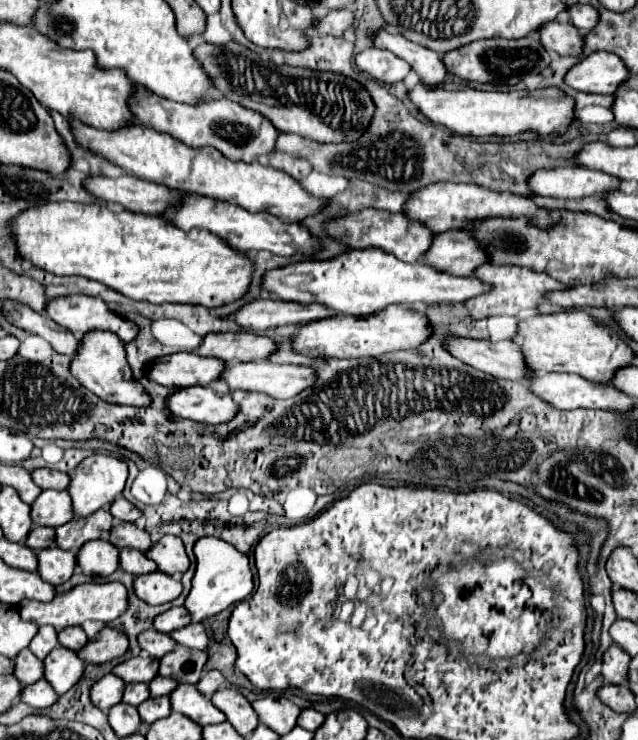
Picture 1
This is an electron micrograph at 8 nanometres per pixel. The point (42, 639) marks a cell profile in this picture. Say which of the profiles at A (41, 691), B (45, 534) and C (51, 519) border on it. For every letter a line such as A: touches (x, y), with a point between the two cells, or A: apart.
A: apart
B: apart
C: apart

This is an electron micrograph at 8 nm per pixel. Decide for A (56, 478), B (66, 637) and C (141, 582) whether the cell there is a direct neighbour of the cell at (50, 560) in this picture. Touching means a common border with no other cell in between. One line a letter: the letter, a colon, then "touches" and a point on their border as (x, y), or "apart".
A: apart
B: apart
C: apart

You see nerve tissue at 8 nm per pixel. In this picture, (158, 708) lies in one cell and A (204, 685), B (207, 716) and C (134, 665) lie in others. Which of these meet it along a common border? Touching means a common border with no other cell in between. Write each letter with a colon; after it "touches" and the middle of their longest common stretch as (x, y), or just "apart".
A: apart
B: touches (170, 703)
C: apart

